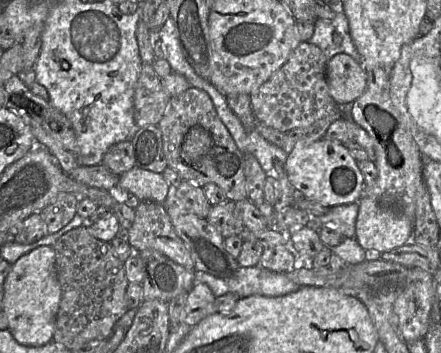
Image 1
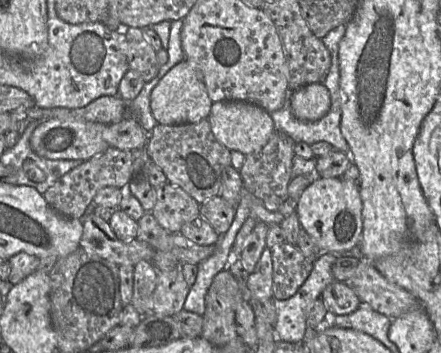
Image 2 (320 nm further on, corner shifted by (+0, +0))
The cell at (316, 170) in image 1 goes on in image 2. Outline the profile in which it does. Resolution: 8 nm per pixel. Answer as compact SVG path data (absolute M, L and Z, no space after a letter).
M319 177L303 191L296 212L301 224L320 248L321 254L345 254L359 245L363 230L363 203L358 185L343 178Z

